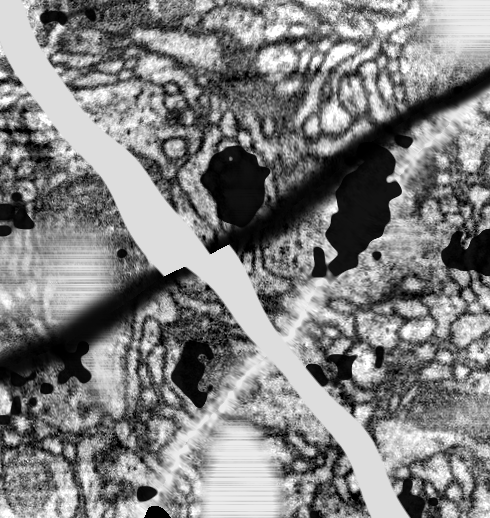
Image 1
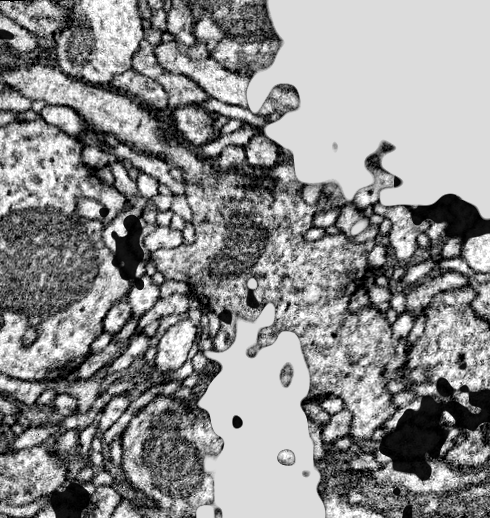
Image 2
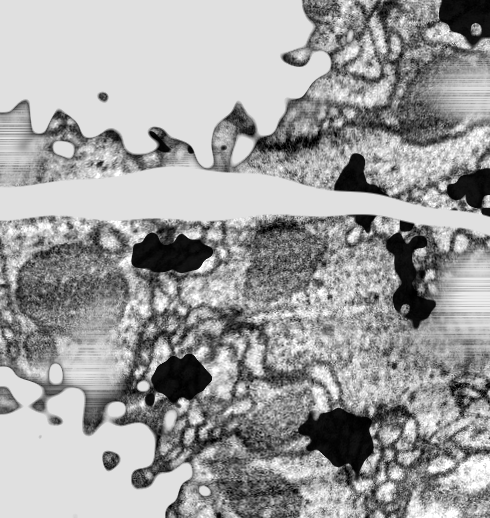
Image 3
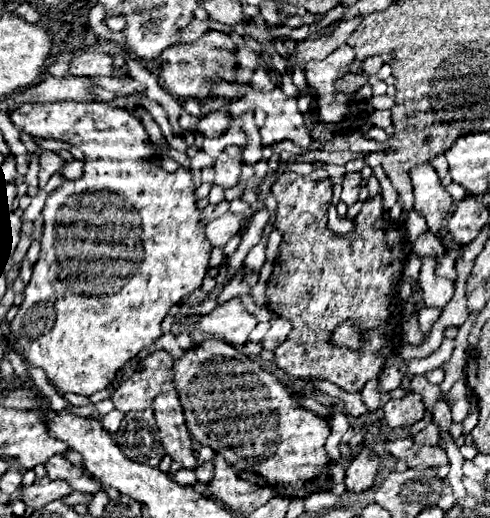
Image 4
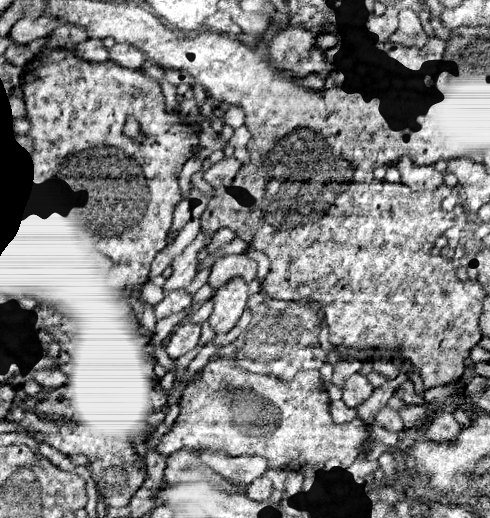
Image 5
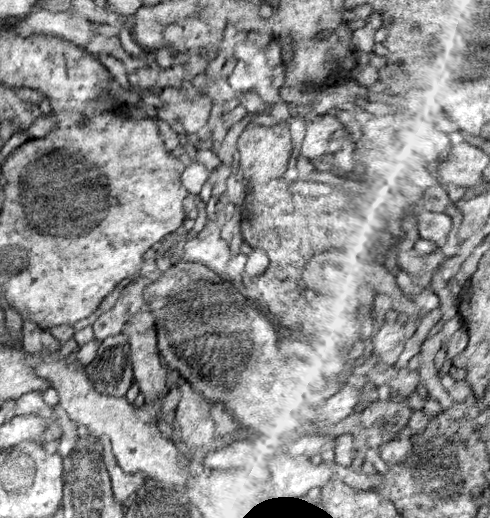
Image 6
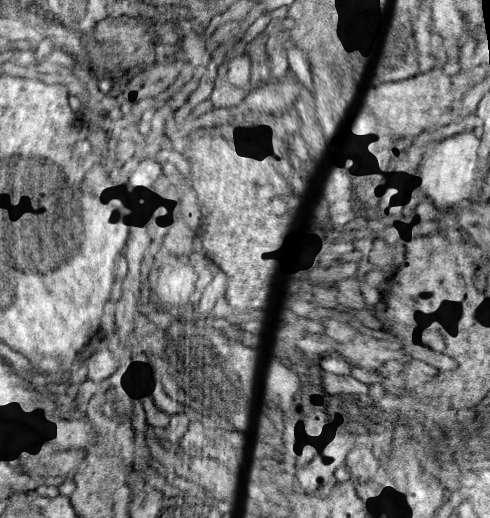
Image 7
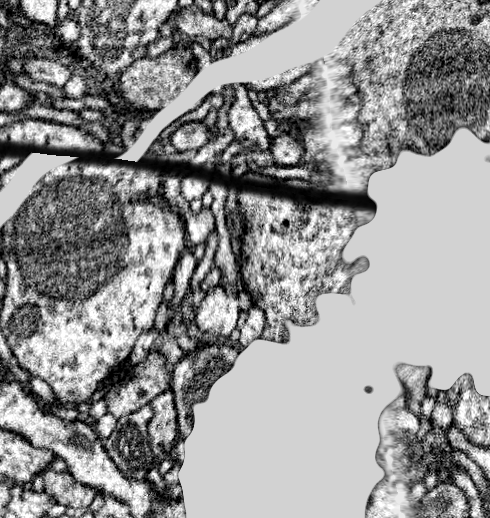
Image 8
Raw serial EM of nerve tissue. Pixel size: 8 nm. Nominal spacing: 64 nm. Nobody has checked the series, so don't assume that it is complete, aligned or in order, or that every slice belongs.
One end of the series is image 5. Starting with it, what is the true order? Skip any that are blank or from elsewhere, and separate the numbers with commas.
5, 3, 2, 1, 7, 8, 4, 6

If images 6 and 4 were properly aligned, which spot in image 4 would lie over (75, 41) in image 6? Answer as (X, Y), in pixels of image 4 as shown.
(97, 98)

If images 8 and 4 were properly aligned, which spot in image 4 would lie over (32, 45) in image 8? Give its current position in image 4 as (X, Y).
(67, 44)

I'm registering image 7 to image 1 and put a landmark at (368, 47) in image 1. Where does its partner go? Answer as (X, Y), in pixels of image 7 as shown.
(253, 24)

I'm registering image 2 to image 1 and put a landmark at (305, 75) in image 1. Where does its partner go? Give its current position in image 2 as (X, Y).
(212, 142)

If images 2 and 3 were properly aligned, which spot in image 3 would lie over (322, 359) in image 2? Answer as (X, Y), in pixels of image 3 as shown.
(390, 369)

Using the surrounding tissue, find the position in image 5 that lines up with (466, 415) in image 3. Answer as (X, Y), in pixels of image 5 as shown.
(468, 373)

